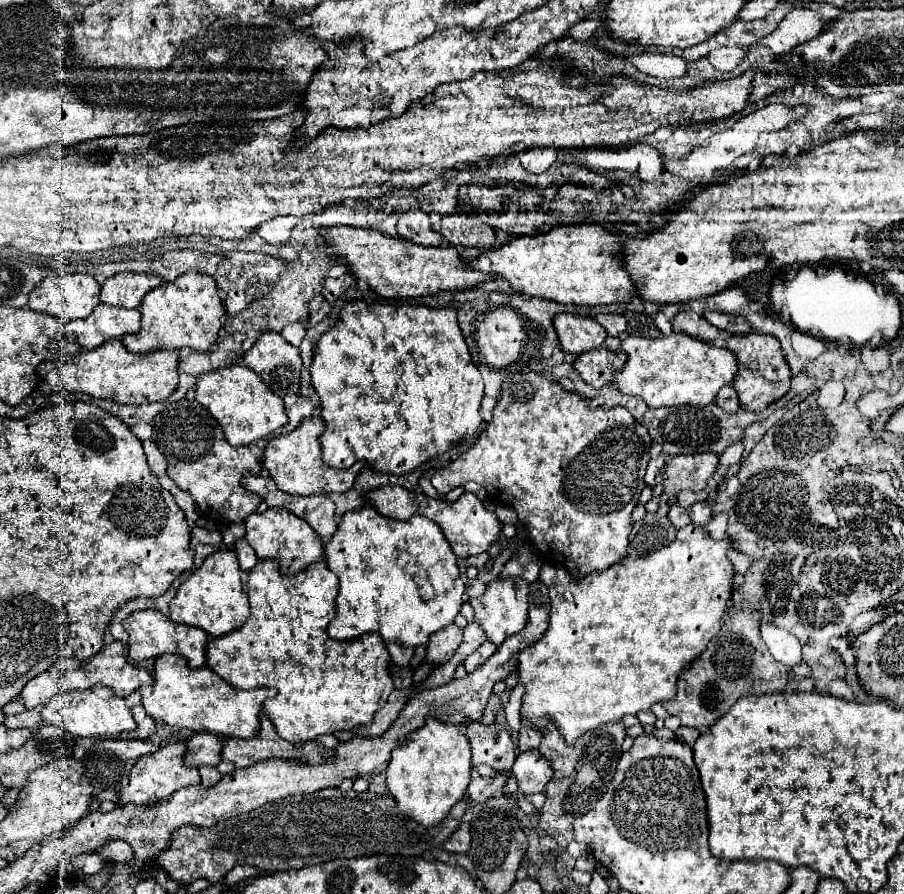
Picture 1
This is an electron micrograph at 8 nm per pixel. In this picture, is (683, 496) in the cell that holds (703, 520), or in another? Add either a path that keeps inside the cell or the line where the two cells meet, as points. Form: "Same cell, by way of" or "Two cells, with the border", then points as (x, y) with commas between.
Two cells, with the border (687, 509), (689, 508), (689, 506), (692, 506), (697, 502), (704, 502), (706, 500), (709, 500)

